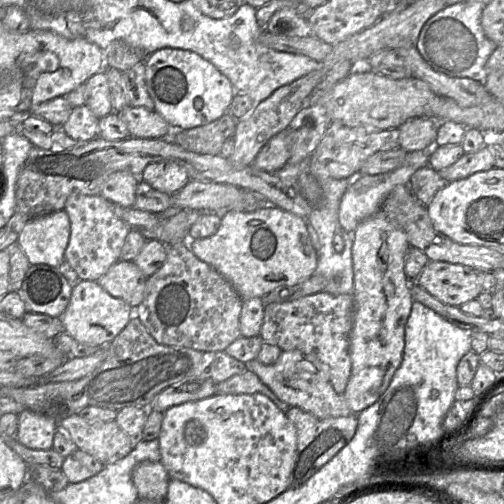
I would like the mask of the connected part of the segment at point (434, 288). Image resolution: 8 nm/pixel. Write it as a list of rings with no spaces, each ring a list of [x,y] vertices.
[[[429,261],[416,283],[439,301],[460,307],[483,292],[478,271],[461,264]]]

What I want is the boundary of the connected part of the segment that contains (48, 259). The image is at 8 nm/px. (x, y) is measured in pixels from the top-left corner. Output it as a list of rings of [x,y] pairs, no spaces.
[[[62,209],[30,218],[20,232],[17,244],[30,265],[58,267],[65,260],[69,238],[70,220]]]

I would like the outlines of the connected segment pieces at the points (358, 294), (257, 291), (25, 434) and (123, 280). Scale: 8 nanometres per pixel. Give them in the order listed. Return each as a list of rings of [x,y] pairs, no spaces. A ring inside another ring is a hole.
[[[383,210],[362,221],[353,232],[351,375],[343,394],[352,414],[360,413],[380,398],[402,362],[405,325],[414,301],[404,271],[404,256],[409,247],[405,231]]]
[[[270,204],[253,212],[225,211],[213,236],[188,242],[194,255],[225,277],[244,301],[297,285],[315,273],[318,263],[307,220]]]
[[[25,409],[19,415],[16,439],[30,449],[50,450],[53,448],[54,435],[58,421],[37,412]]]
[[[119,260],[97,282],[109,294],[136,308],[143,301],[146,281],[133,261]]]

